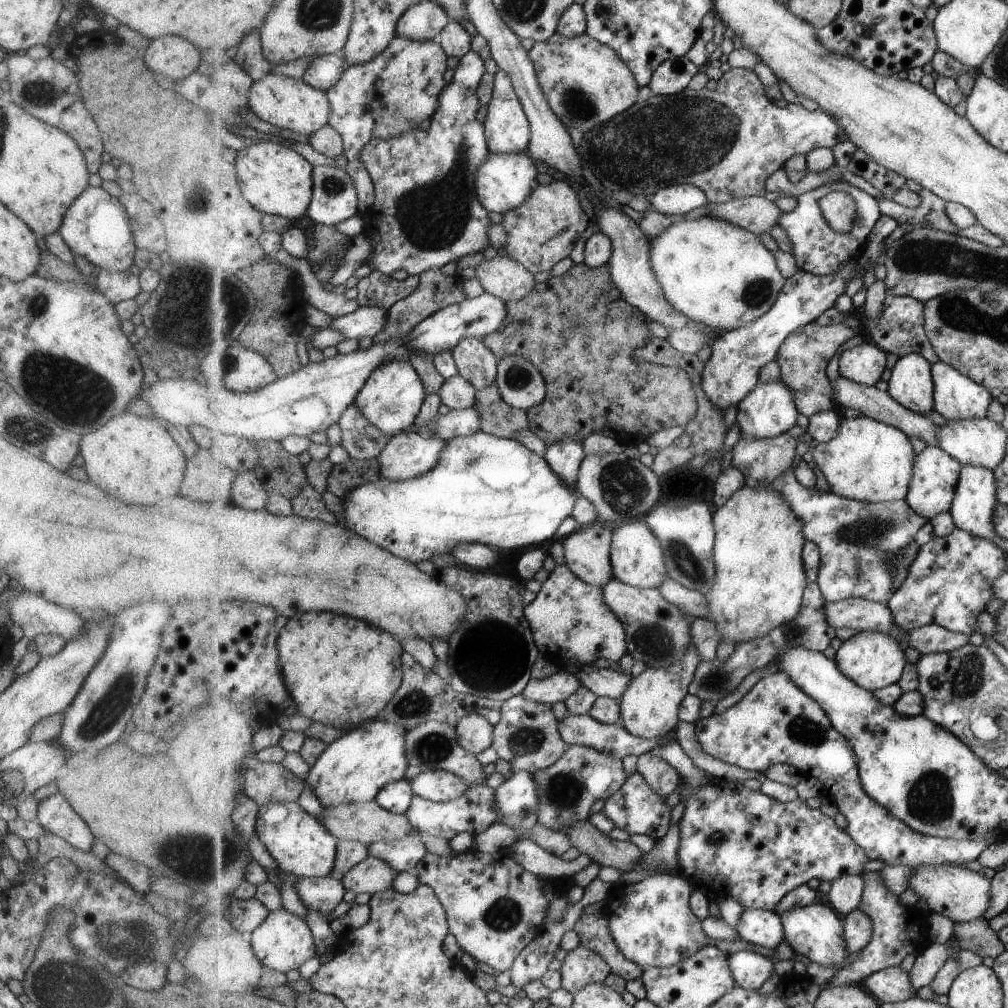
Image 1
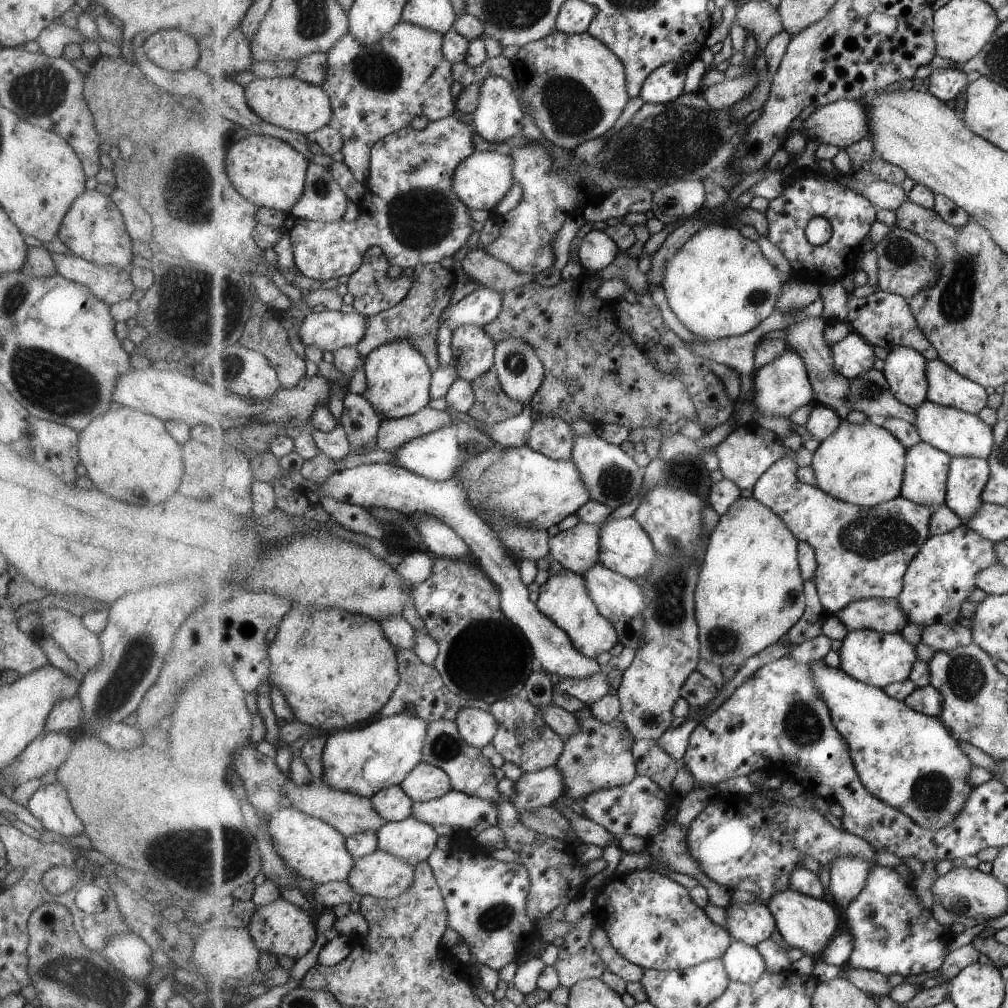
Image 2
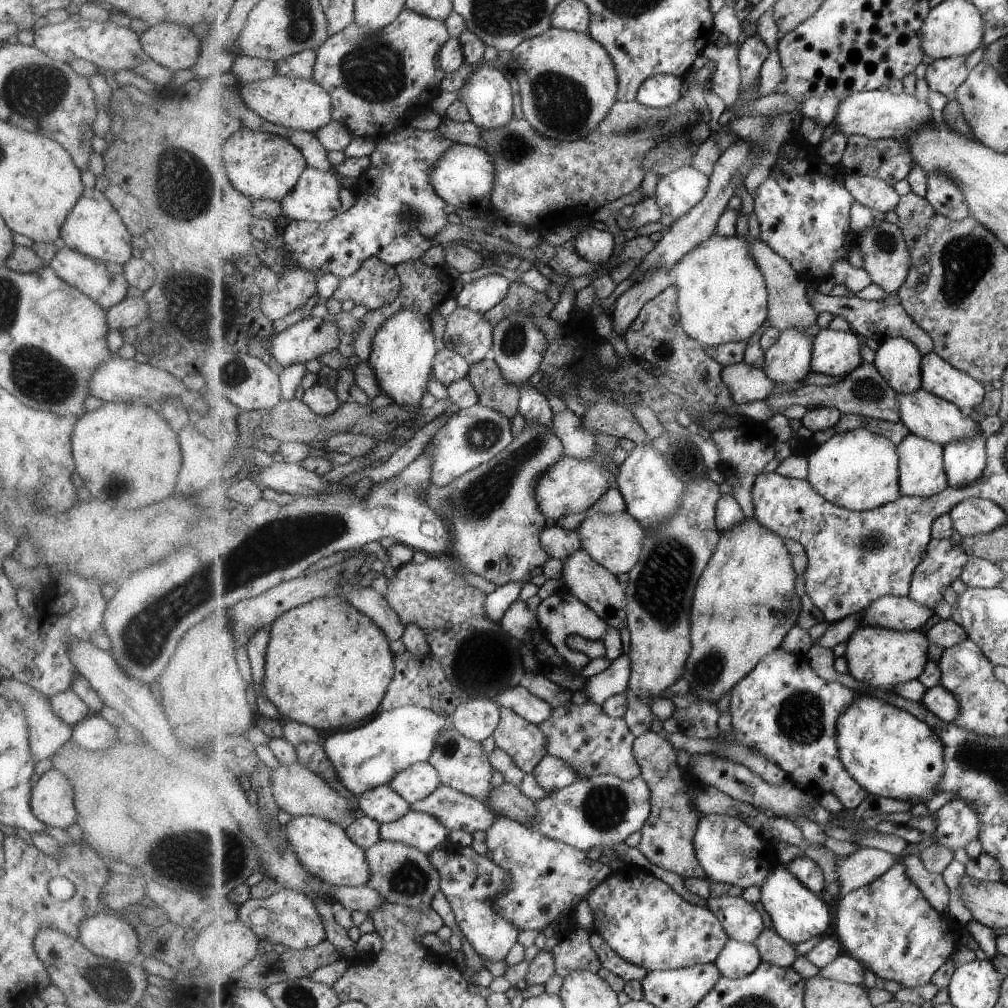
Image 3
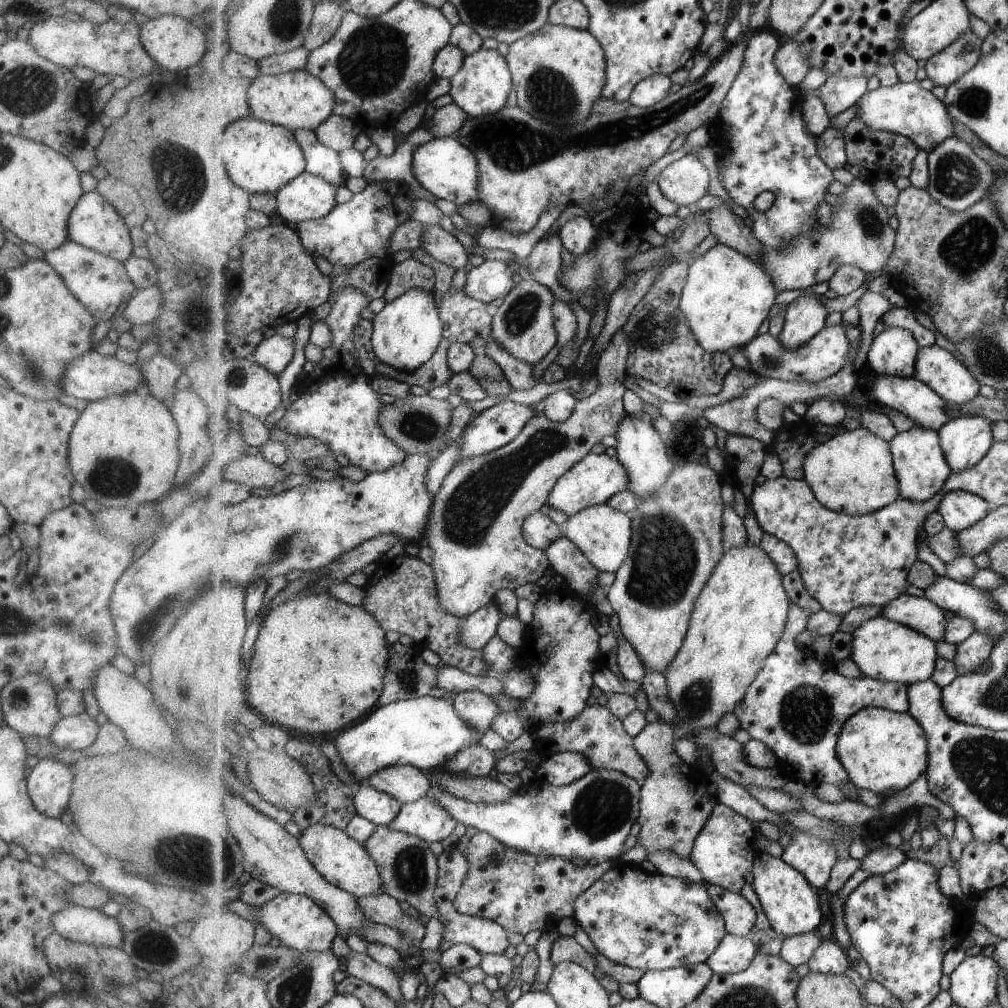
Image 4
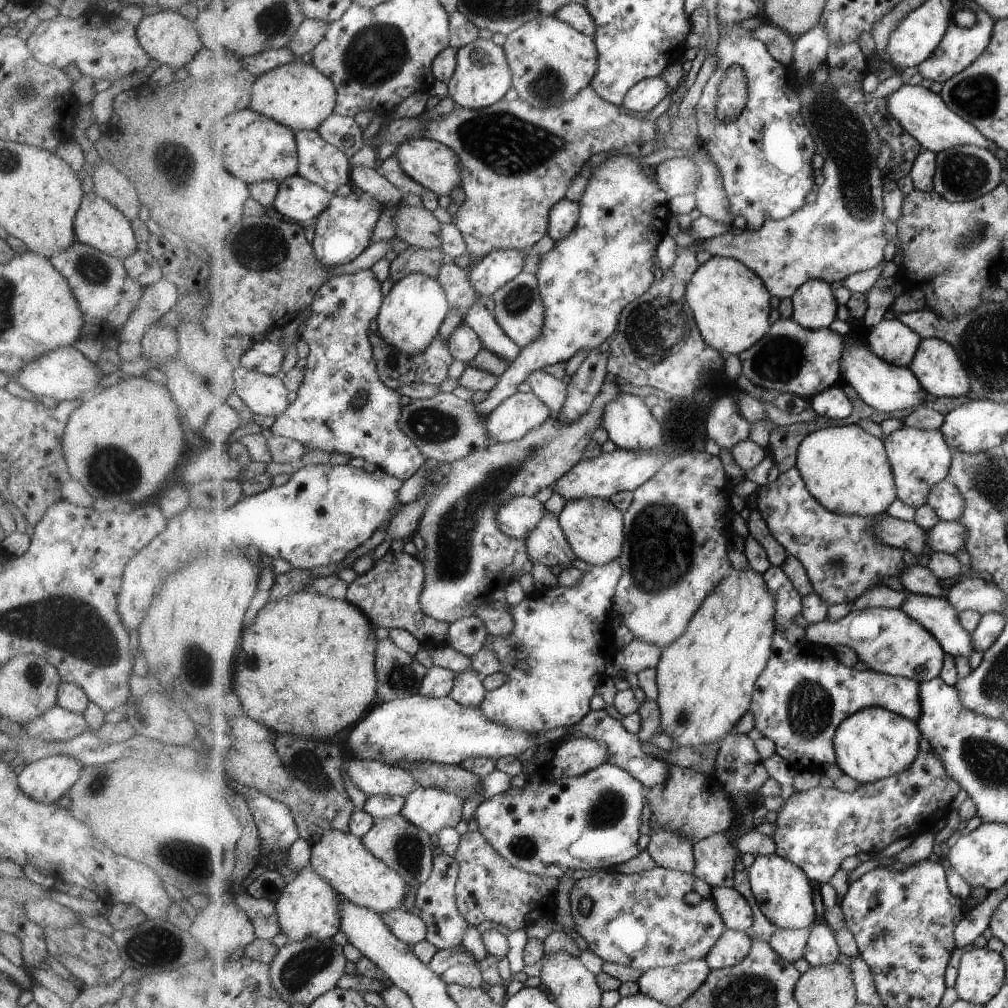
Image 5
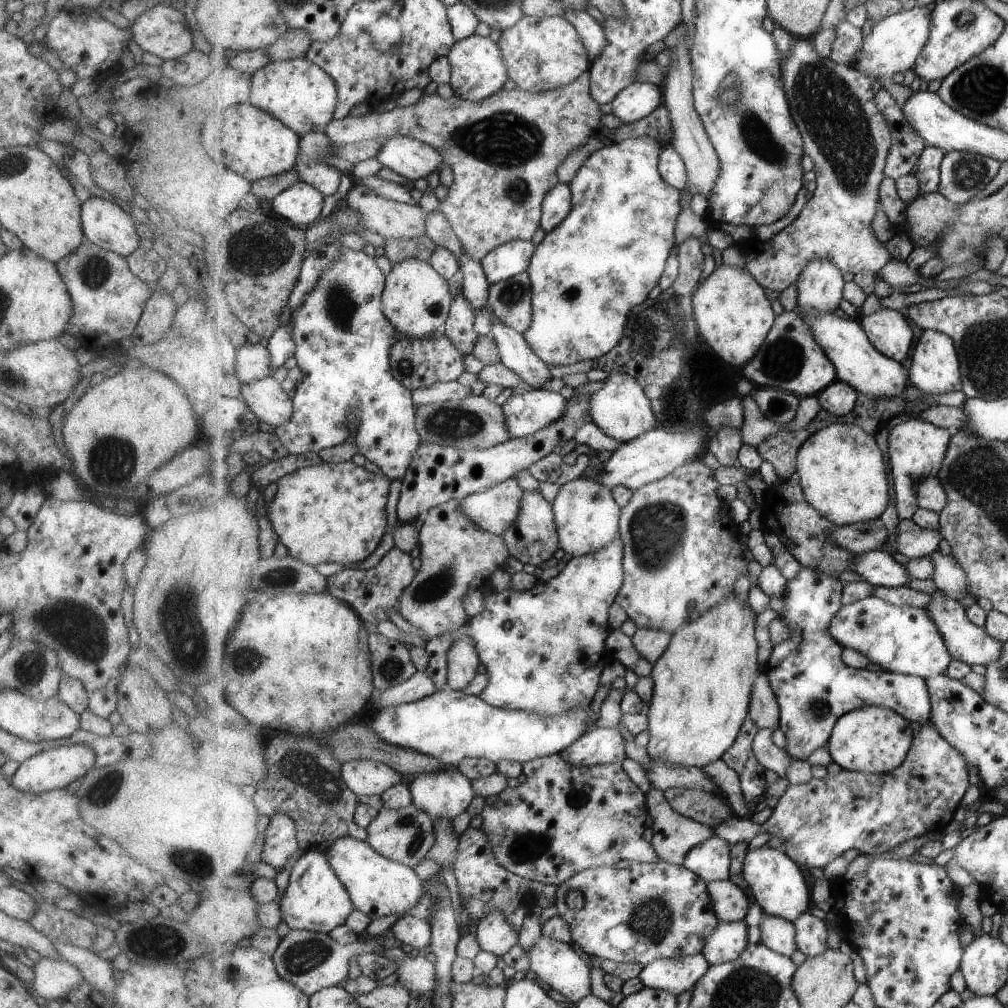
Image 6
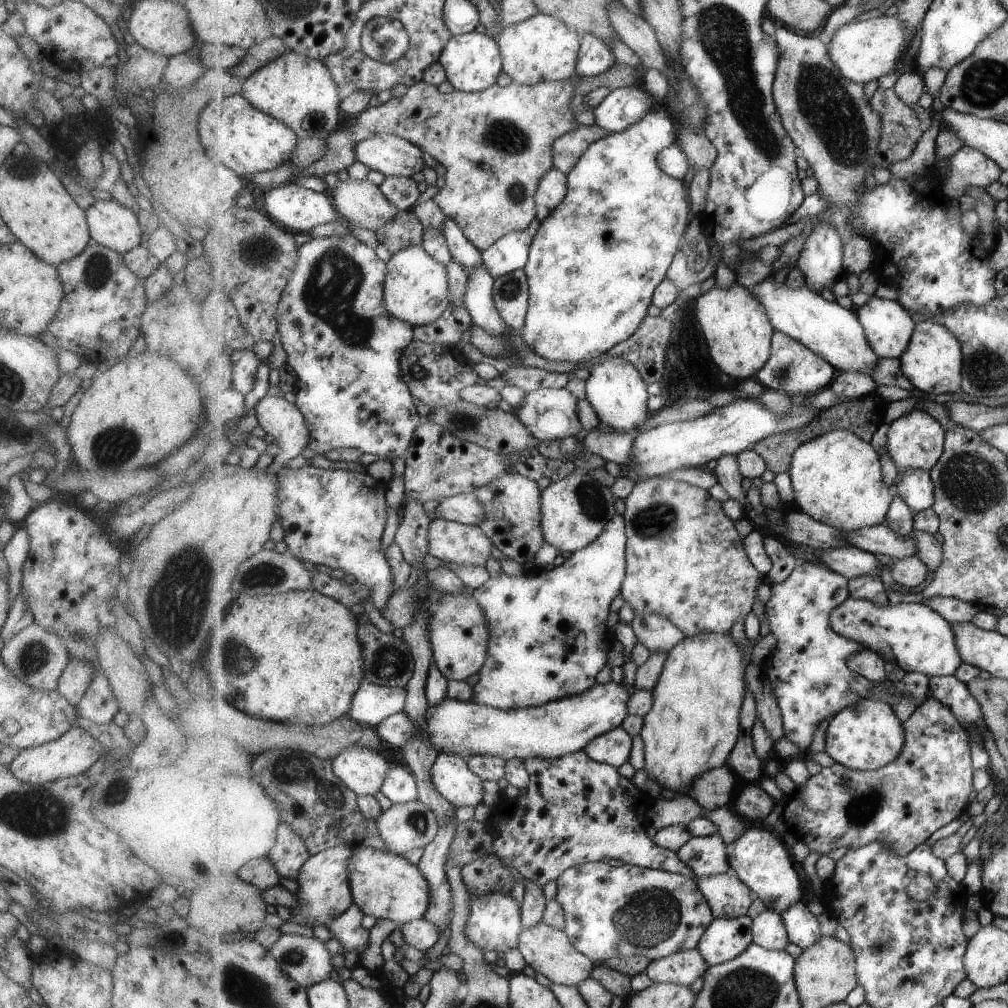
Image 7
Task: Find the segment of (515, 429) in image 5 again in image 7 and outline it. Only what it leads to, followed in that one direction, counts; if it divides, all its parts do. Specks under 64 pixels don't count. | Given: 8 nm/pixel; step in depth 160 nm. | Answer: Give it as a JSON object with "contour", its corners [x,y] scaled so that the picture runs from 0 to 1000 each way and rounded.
{"contour":[[[533,386],[527,388],[516,402],[509,405],[509,409],[524,423],[524,426],[536,438],[548,438],[563,435],[578,426],[572,415],[572,395],[563,387],[558,386]]]}

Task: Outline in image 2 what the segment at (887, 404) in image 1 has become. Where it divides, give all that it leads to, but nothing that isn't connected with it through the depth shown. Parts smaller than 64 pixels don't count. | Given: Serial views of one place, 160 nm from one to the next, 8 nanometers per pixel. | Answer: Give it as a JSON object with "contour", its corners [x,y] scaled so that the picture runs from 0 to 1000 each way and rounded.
{"contour":[[[815,313],[798,316],[780,326],[779,337],[783,343],[791,347],[802,363],[802,370],[810,389],[810,400],[828,406],[833,411],[834,417],[837,418],[842,413],[842,409],[847,407],[842,397],[845,389],[844,378],[837,371],[832,370],[825,345],[817,334],[820,322],[821,319]]]}

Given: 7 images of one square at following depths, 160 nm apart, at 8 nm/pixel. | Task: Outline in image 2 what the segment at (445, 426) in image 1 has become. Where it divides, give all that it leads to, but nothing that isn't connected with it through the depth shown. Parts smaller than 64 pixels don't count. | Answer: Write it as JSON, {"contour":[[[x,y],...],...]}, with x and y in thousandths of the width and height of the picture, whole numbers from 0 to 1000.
{"contour":[[[422,404],[414,411],[398,416],[380,415],[374,431],[374,446],[391,449],[406,437],[447,423],[451,419],[445,409]]]}

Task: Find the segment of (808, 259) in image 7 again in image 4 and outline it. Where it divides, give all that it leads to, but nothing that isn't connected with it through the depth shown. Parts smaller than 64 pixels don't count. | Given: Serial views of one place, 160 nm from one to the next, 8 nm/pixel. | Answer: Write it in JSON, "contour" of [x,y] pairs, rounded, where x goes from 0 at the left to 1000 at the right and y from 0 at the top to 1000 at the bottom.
{"contour":[[[812,293],[787,297],[780,308],[780,318],[772,333],[783,346],[793,346],[810,334],[821,321],[823,310]]]}

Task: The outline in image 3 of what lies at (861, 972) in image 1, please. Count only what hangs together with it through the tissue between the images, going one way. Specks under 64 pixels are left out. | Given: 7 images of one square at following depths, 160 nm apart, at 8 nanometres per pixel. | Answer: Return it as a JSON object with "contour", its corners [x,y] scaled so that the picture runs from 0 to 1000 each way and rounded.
{"contour":[[[896,855],[888,856],[876,869],[870,871],[865,876],[861,878],[855,879],[846,885],[843,885],[840,889],[834,890],[833,895],[831,897],[831,904],[829,907],[829,927],[837,943],[840,946],[844,947],[846,950],[853,952],[858,959],[864,962],[868,967],[871,967],[875,971],[878,972],[887,972],[888,974],[896,979],[909,979],[916,978],[922,976],[924,974],[924,970],[928,968],[928,964],[943,950],[943,946],[949,942],[951,938],[951,933],[953,933],[953,929],[955,929],[955,925],[957,925],[957,919],[953,918],[953,915],[946,911],[941,906],[932,905],[918,889],[918,886],[904,873],[904,870],[900,867],[899,859]]]}

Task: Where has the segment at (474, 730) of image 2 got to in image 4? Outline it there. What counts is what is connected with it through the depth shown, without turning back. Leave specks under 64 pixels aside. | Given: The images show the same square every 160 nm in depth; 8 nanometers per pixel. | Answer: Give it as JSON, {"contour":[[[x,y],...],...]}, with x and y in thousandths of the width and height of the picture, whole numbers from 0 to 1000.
{"contour":[[[475,686],[453,688],[449,695],[457,712],[478,727],[488,723],[489,715],[497,706],[489,691]]]}

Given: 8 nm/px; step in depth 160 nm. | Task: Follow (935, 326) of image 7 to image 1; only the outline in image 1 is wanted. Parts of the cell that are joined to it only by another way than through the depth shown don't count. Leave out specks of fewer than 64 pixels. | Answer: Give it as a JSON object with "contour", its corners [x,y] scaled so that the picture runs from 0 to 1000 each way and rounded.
{"contour":[[[936,358],[925,362],[925,372],[929,380],[927,407],[933,412],[941,418],[980,413],[986,395],[978,383]]]}

